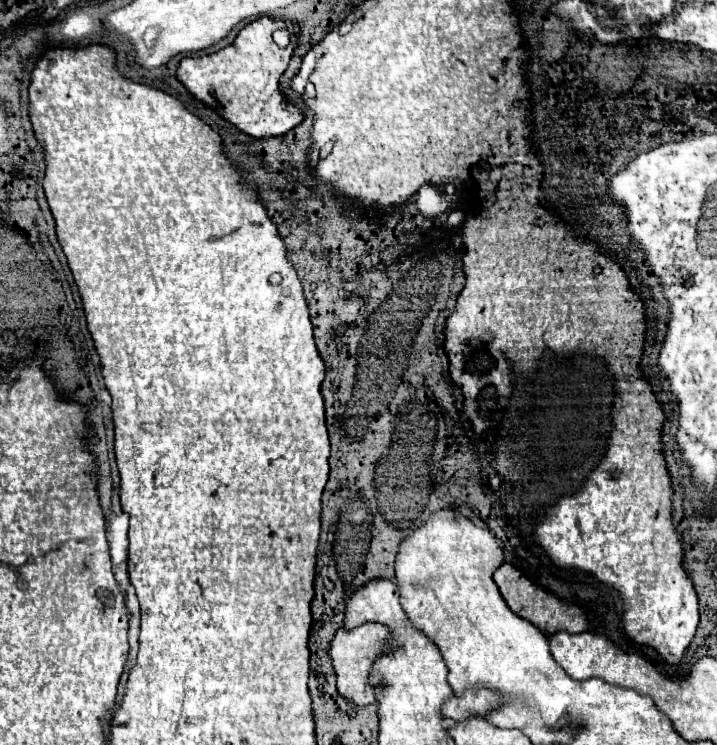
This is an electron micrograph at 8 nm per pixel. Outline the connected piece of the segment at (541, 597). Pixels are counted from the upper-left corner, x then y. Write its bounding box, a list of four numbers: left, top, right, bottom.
[494,564,588,636]

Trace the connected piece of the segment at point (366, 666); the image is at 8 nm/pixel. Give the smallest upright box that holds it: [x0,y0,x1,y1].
[330,622,392,706]

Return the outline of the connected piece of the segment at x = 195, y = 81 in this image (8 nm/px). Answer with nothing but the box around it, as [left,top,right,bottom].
[176,18,302,138]

